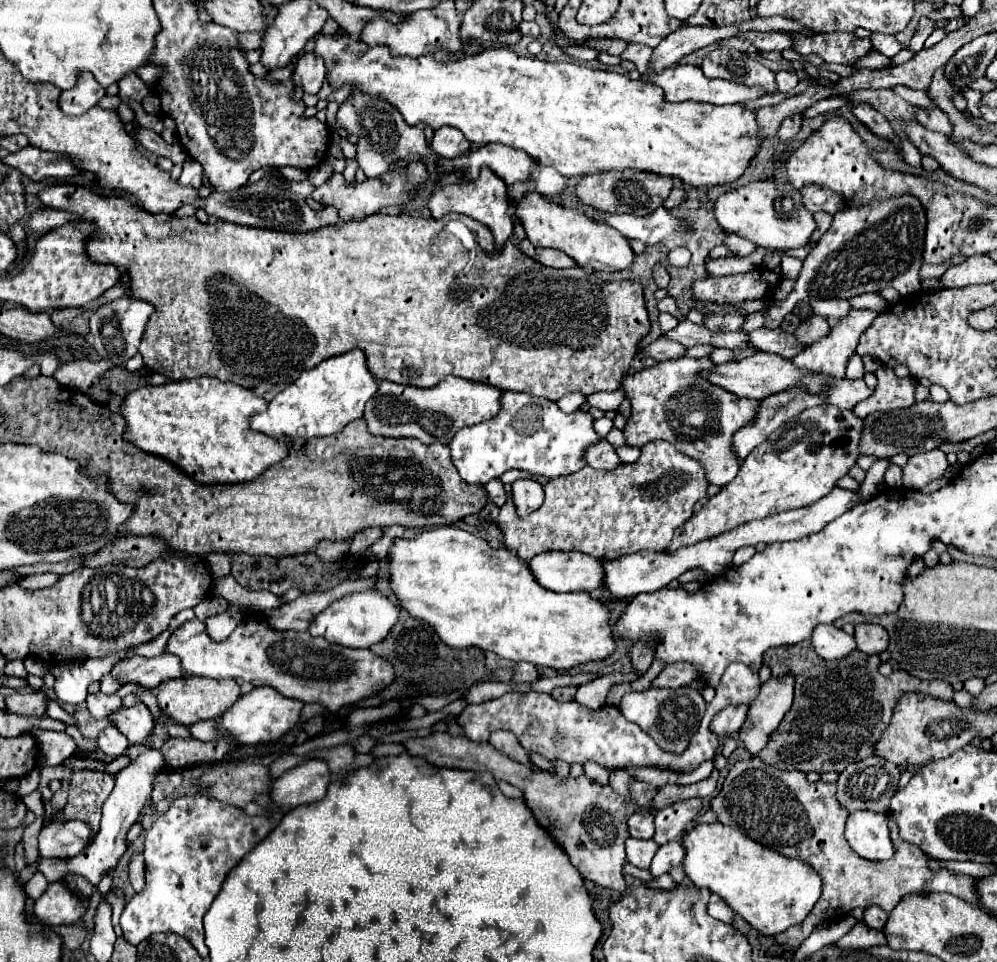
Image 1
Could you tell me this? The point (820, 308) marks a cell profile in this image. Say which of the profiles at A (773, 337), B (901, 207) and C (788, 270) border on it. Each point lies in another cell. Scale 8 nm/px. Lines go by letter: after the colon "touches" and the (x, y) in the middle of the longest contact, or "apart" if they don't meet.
A: apart
B: touches (829, 297)
C: apart

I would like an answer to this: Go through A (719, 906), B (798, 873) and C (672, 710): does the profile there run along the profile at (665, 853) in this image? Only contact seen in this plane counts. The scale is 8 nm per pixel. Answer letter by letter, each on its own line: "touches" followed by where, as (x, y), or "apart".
A: apart
B: touches (684, 850)
C: apart

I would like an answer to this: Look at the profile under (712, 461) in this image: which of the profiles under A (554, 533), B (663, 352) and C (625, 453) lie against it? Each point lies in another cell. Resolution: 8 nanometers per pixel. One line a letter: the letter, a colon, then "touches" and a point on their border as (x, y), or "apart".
A: touches (681, 453)
B: touches (672, 359)
C: touches (633, 446)

